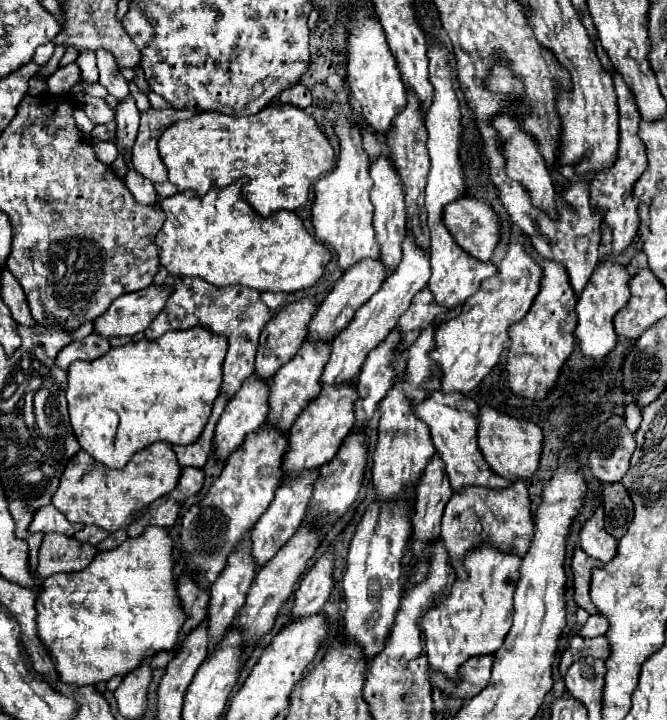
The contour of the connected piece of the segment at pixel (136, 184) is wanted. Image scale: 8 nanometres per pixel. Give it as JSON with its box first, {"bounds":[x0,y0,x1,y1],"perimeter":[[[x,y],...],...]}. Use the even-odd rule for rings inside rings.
{"bounds":[126,164,160,206],"perimeter":[[[130,164],[130,170],[126,174],[126,186],[132,192],[132,196],[136,198],[136,202],[140,202],[140,204],[152,204],[154,206],[160,202],[156,190],[154,190],[154,184],[150,180],[146,180],[144,176],[140,176],[132,168],[132,164]]]}

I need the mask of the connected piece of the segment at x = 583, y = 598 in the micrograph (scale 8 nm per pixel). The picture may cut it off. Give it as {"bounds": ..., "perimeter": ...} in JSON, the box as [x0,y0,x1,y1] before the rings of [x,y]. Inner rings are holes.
{"bounds":[572,546,602,614],"perimeter":[[[576,546],[574,556],[572,556],[572,574],[574,574],[574,600],[578,606],[582,606],[586,612],[594,614],[596,608],[592,606],[588,598],[590,590],[590,574],[592,568],[602,568],[602,562],[588,556],[580,546]]]}

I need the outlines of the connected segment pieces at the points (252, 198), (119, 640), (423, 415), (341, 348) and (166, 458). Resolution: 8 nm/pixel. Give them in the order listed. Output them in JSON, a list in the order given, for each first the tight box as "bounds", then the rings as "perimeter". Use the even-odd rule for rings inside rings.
[{"bounds":[158,104,336,216],"perimeter":[[[270,104],[254,116],[226,116],[220,112],[200,112],[190,120],[172,124],[158,140],[160,158],[168,168],[168,180],[178,188],[178,192],[192,190],[200,196],[210,188],[228,186],[234,180],[248,178],[242,186],[242,196],[260,214],[270,216],[278,210],[298,210],[310,198],[310,186],[334,168],[336,156],[334,148],[318,128],[316,120],[304,110],[292,104]]]},{"bounds":[36,526,184,686],"perimeter":[[[146,526],[144,532],[136,538],[128,538],[124,540],[120,546],[112,548],[112,550],[102,550],[98,552],[94,558],[92,558],[92,564],[80,572],[74,572],[74,574],[52,574],[48,576],[44,582],[42,582],[42,590],[38,594],[38,602],[36,602],[36,628],[38,628],[38,638],[42,642],[42,646],[48,650],[52,662],[54,662],[54,668],[60,676],[62,682],[66,684],[72,684],[72,686],[88,686],[88,684],[98,684],[98,682],[104,682],[104,680],[110,680],[112,676],[120,674],[128,674],[130,670],[134,670],[142,658],[146,656],[152,656],[160,650],[172,650],[176,646],[176,638],[178,638],[178,632],[182,630],[182,624],[184,624],[184,612],[180,608],[180,602],[178,602],[178,596],[176,596],[176,582],[174,582],[174,574],[172,574],[172,540],[170,536],[166,534],[164,528],[158,528],[158,526]]]},{"bounds":[414,390,510,492],"perimeter":[[[440,390],[430,392],[422,402],[414,404],[414,414],[430,426],[432,442],[440,454],[440,458],[446,464],[446,474],[450,478],[452,488],[458,492],[466,484],[474,486],[486,486],[486,488],[504,488],[510,484],[510,480],[496,476],[486,460],[482,458],[482,452],[476,444],[476,426],[478,426],[478,404],[464,396],[464,394],[444,394]]]},{"bounds":[320,234,430,384],"perimeter":[[[410,234],[406,236],[406,240],[402,244],[402,250],[404,250],[404,256],[402,256],[402,262],[396,268],[396,272],[392,272],[384,280],[380,290],[356,312],[350,326],[346,330],[342,330],[332,340],[330,360],[324,366],[320,384],[352,384],[352,382],[356,382],[356,376],[360,374],[360,368],[362,368],[368,352],[374,350],[380,342],[384,342],[384,338],[396,326],[398,318],[408,310],[412,298],[428,284],[428,278],[430,278],[428,256],[426,256],[426,252],[422,248],[416,246],[416,242],[412,240]]]},{"bounds":[52,442,180,532],"perimeter":[[[154,442],[136,452],[120,470],[108,470],[88,452],[80,450],[68,462],[52,504],[70,520],[80,524],[96,524],[108,532],[126,528],[134,520],[134,512],[146,508],[152,500],[168,494],[180,476],[176,454],[168,442]]]}]

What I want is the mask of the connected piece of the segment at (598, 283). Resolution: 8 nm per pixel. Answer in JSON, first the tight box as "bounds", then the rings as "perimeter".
{"bounds":[574,262,630,372],"perimeter":[[[604,262],[594,270],[594,274],[590,276],[590,282],[586,284],[582,294],[578,296],[578,302],[576,302],[578,324],[576,324],[574,336],[578,338],[580,352],[586,358],[594,360],[592,368],[596,372],[604,368],[604,360],[606,360],[608,352],[614,350],[614,346],[616,346],[616,332],[614,332],[614,326],[612,326],[612,318],[620,308],[626,306],[626,302],[630,298],[628,280],[630,280],[630,274],[626,272],[624,266],[614,264],[614,262]]]}

